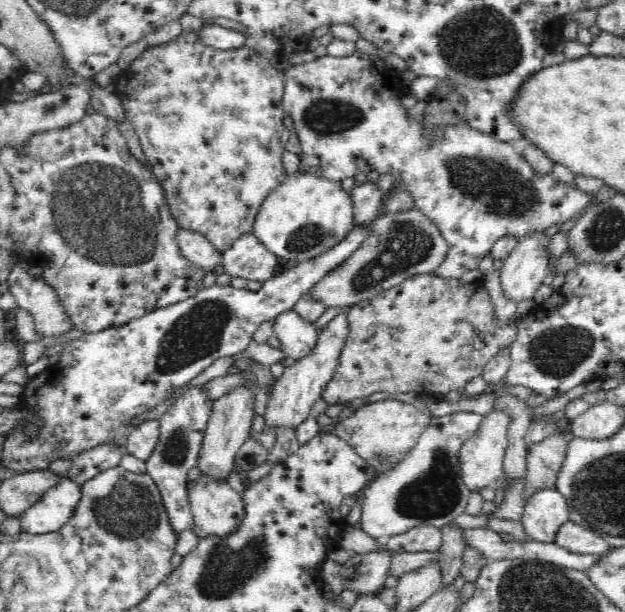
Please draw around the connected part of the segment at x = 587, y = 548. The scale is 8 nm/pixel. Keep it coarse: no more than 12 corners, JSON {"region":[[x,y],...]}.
{"region":[[568,520],[555,543],[572,553],[606,554],[609,544]]}

